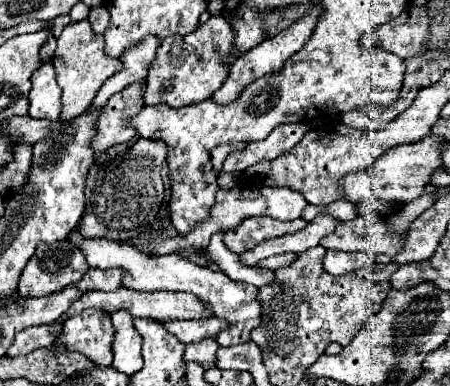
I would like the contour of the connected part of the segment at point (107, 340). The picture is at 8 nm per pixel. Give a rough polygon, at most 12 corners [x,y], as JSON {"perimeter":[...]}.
{"perimeter":[[105,310],[65,320],[53,346],[111,366],[115,328]]}

